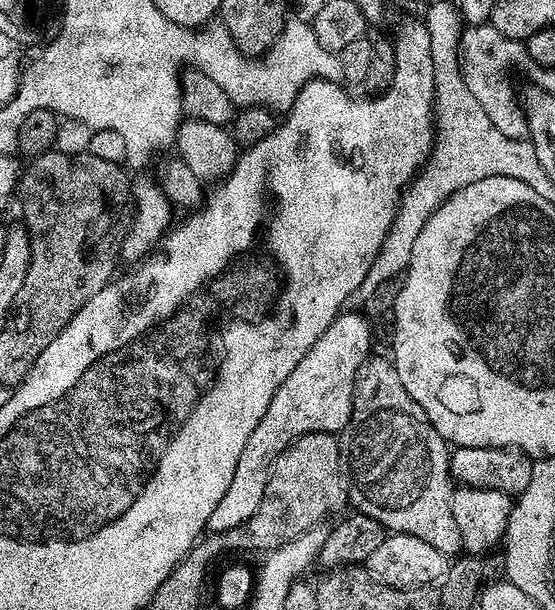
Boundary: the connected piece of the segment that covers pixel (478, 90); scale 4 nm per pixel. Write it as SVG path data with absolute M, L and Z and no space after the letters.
M469 25L461 33L459 58L463 81L467 81L467 89L471 89L475 101L483 105L483 113L491 117L491 125L495 125L503 137L512 139L524 139L529 133L524 110L518 102L513 103L513 87L509 84L509 69L513 61L525 59L521 50L519 45L513 45L513 40L507 43L505 37L499 37L491 25Z

